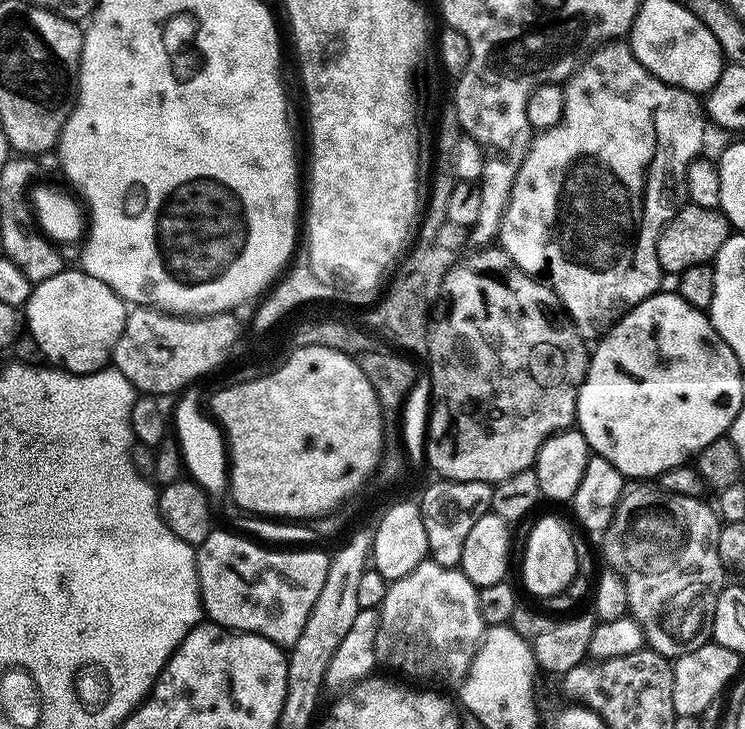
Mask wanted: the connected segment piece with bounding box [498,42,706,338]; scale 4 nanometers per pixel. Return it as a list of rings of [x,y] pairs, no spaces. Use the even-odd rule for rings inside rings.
[[[609,42],[593,51],[592,55],[580,65],[580,69],[569,76],[563,85],[564,90],[564,113],[562,118],[554,126],[537,131],[532,137],[532,145],[528,147],[528,152],[524,156],[522,166],[518,170],[518,178],[514,178],[514,186],[512,193],[508,199],[508,205],[504,211],[504,217],[500,223],[500,235],[498,237],[499,247],[503,248],[505,254],[515,262],[528,276],[535,276],[544,281],[551,288],[556,299],[560,301],[560,307],[566,313],[569,320],[580,330],[580,335],[585,338],[599,338],[604,335],[608,329],[613,328],[618,321],[625,316],[634,306],[641,304],[646,298],[653,296],[659,291],[659,278],[661,274],[660,263],[658,262],[658,240],[652,240],[654,234],[642,236],[640,240],[640,250],[638,250],[638,242],[636,236],[642,232],[642,226],[646,216],[614,216],[616,214],[616,194],[620,196],[620,188],[622,188],[622,172],[626,168],[636,170],[640,156],[648,154],[644,150],[644,138],[646,134],[650,134],[650,128],[656,128],[656,122],[652,122],[654,118],[654,110],[662,104],[662,108],[668,108],[670,104],[670,112],[674,112],[674,132],[676,136],[682,134],[682,142],[674,142],[676,148],[678,144],[682,144],[682,160],[678,162],[678,166],[690,166],[690,162],[694,162],[701,155],[700,152],[704,148],[704,124],[706,125],[706,108],[702,103],[701,97],[695,92],[687,92],[681,88],[670,86],[666,82],[662,82],[654,74],[650,74],[646,70],[646,66],[642,66],[642,62],[638,62],[638,58],[634,58],[631,47],[624,42]]]

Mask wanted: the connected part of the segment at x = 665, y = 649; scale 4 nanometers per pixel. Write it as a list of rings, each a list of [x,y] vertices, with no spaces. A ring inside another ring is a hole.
[[[636,482],[631,486],[625,487],[624,495],[621,496],[618,506],[614,510],[614,518],[610,526],[602,533],[604,540],[604,560],[609,569],[617,572],[626,582],[626,602],[628,611],[633,620],[642,626],[644,638],[647,647],[652,651],[675,658],[682,654],[690,654],[690,650],[698,650],[698,646],[709,643],[712,640],[712,623],[714,622],[714,602],[718,602],[718,594],[726,586],[726,569],[722,558],[718,558],[718,534],[720,533],[720,524],[708,524],[708,508],[704,502],[698,502],[695,496],[675,496],[673,492],[666,492],[656,482]]]

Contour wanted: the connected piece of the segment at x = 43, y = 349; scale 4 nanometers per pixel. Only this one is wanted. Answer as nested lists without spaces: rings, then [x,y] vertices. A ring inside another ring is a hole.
[[[65,270],[54,274],[54,278],[39,281],[33,287],[28,303],[23,305],[22,316],[26,321],[26,332],[32,335],[34,343],[40,347],[40,352],[45,356],[49,365],[55,366],[65,372],[73,372],[81,376],[98,371],[99,368],[109,367],[112,351],[122,338],[122,330],[126,326],[126,318],[130,311],[129,305],[106,282],[98,282],[90,274],[82,270]]]

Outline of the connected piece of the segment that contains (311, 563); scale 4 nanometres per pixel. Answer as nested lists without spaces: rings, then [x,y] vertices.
[[[214,530],[206,542],[196,548],[196,569],[204,616],[219,628],[227,628],[230,632],[249,632],[274,642],[279,648],[290,650],[294,642],[298,642],[306,626],[306,618],[310,618],[310,610],[314,610],[314,602],[318,602],[318,593],[326,583],[329,553],[319,552],[316,546],[300,546],[295,549],[297,552],[279,552],[279,547],[265,546],[247,535],[237,535]]]

